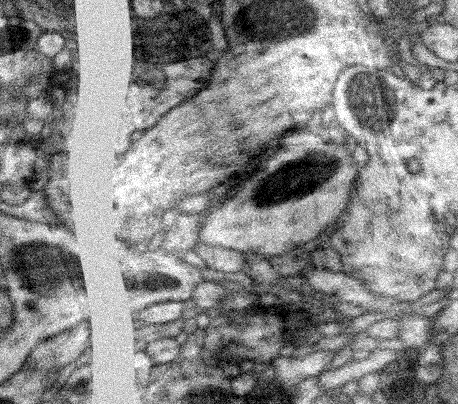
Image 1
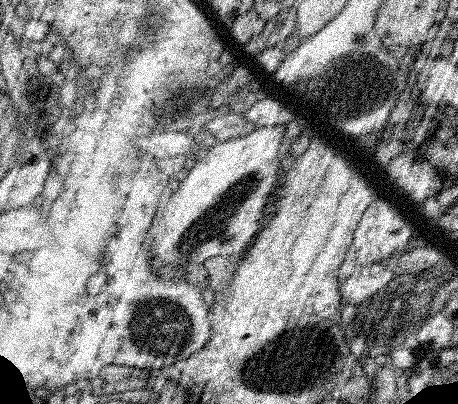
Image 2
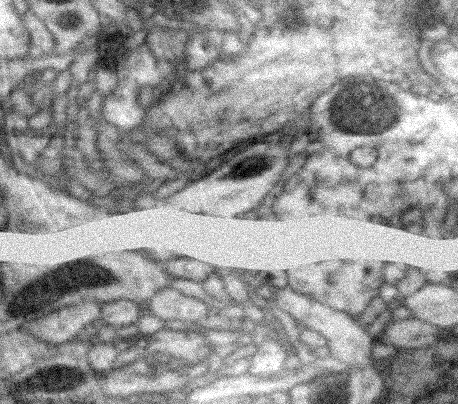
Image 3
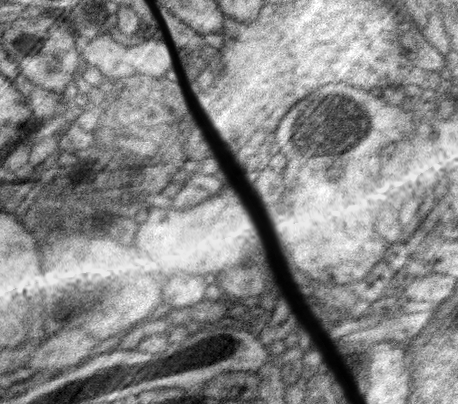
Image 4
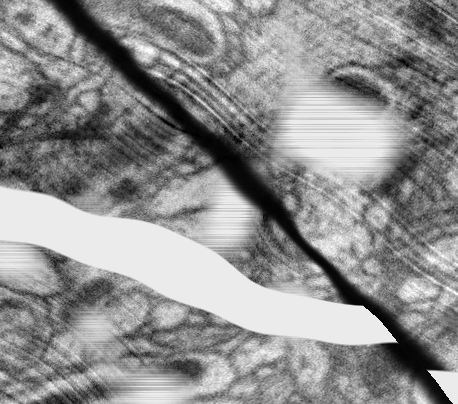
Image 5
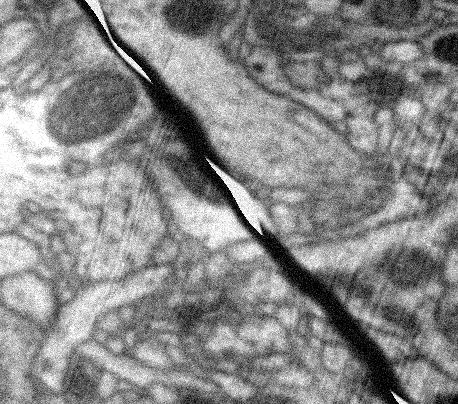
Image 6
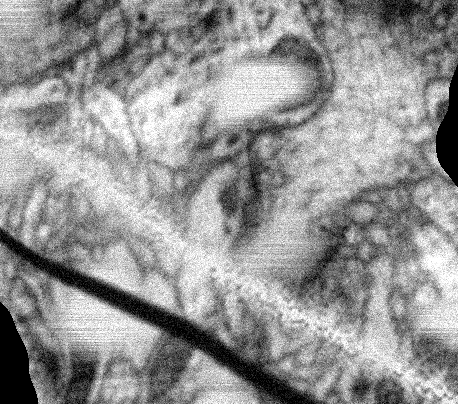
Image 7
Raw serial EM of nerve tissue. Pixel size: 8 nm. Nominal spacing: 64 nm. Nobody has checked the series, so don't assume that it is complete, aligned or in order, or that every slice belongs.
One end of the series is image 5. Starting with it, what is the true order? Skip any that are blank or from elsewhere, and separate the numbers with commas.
5, 4, 7, 3, 6, 1, 2

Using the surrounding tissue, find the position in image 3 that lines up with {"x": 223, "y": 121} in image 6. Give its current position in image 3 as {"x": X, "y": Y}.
{"x": 236, "y": 105}

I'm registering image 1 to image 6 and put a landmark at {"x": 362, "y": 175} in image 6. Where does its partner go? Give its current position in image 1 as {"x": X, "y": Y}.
{"x": 119, "y": 182}

